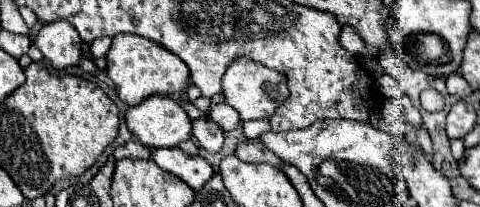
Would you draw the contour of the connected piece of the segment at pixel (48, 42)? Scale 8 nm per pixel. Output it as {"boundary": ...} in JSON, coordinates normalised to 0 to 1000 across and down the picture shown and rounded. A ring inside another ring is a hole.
{"boundary":[[[135,97],[94,116],[73,174],[69,213],[90,251],[90,271],[106,300],[110,329],[156,319],[169,290],[169,184],[156,155],[156,126]]]}

